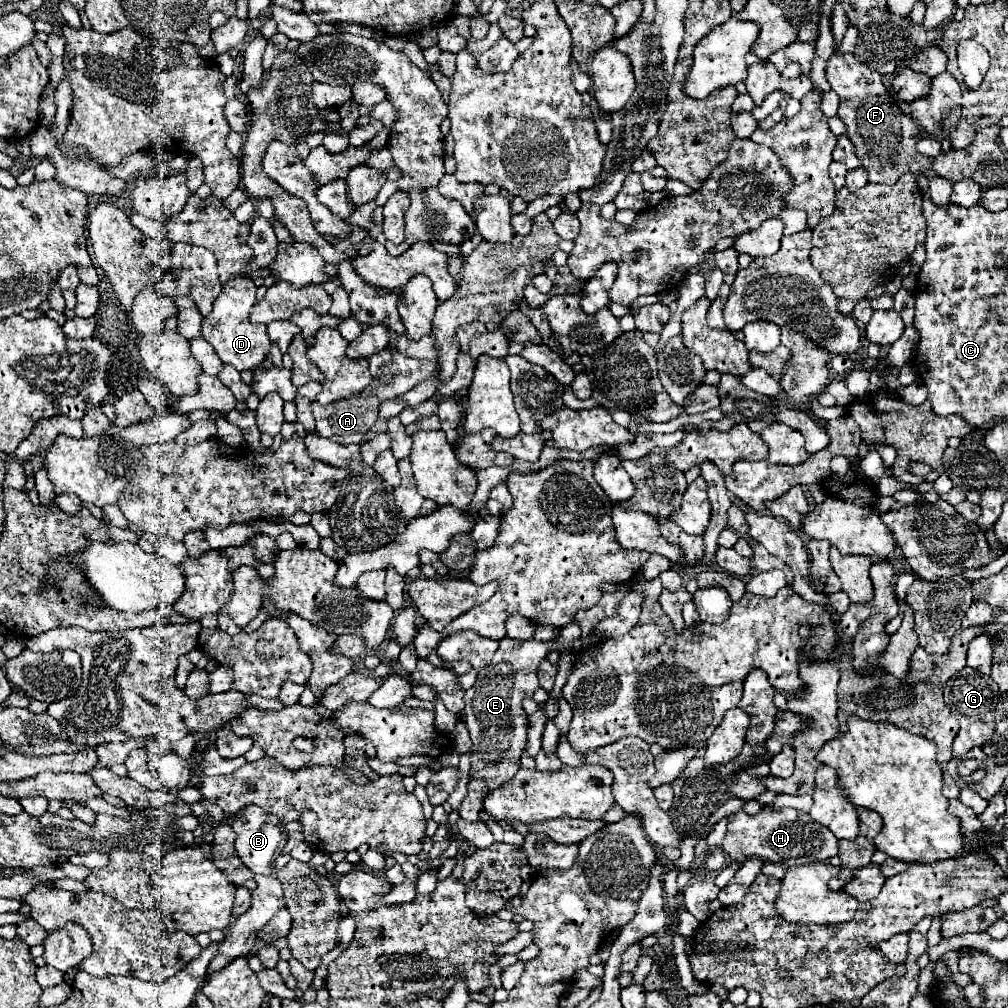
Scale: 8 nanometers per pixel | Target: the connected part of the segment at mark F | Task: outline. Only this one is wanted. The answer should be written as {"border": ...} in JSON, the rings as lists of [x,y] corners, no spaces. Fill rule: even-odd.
{"border":[[[833,54],[827,62],[827,80],[841,100],[837,116],[847,126],[847,138],[853,142],[855,156],[859,158],[861,166],[869,172],[869,182],[885,182],[885,184],[897,182],[907,172],[911,172],[913,176],[919,176],[919,174],[925,174],[933,166],[933,158],[919,154],[915,148],[921,138],[919,126],[915,124],[915,120],[909,114],[905,114],[899,108],[899,104],[895,104],[893,96],[885,88],[885,78],[879,72],[871,72],[853,54]]]}

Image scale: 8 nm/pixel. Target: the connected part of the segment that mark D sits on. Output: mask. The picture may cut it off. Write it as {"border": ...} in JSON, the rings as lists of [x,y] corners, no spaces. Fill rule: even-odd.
{"border":[[[243,276],[233,278],[227,284],[223,284],[221,294],[213,302],[211,314],[207,314],[201,324],[201,334],[205,340],[211,342],[217,356],[225,364],[235,366],[239,372],[257,368],[271,350],[267,326],[251,324],[251,320],[249,320],[249,310],[253,304],[255,304],[255,282],[251,278],[243,278]]]}

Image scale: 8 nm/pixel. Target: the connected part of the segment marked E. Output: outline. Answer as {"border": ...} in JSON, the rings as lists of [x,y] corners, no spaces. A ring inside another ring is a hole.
{"border":[[[505,636],[503,640],[499,640],[499,648],[491,664],[485,668],[485,674],[477,674],[475,684],[469,690],[465,690],[463,714],[469,736],[473,740],[471,778],[485,780],[487,790],[503,786],[519,770],[519,758],[527,742],[527,728],[529,728],[521,700],[533,696],[533,692],[537,690],[539,686],[537,668],[551,650],[555,650],[553,640],[549,642],[533,640],[533,644],[525,644]]]}

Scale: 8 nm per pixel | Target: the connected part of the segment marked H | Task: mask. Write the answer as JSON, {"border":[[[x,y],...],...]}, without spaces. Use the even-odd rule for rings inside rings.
{"border":[[[763,806],[759,814],[751,816],[747,812],[737,812],[729,816],[727,834],[723,840],[723,852],[729,862],[743,862],[745,858],[763,858],[767,862],[783,864],[785,868],[811,864],[811,862],[825,862],[839,854],[837,838],[833,832],[815,820],[807,812],[797,808],[781,808],[773,810],[771,806]]]}

